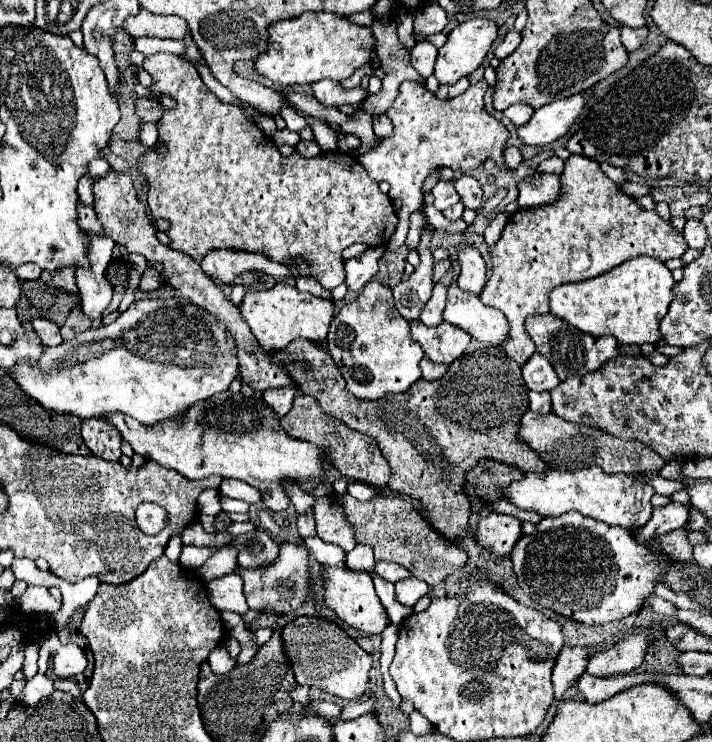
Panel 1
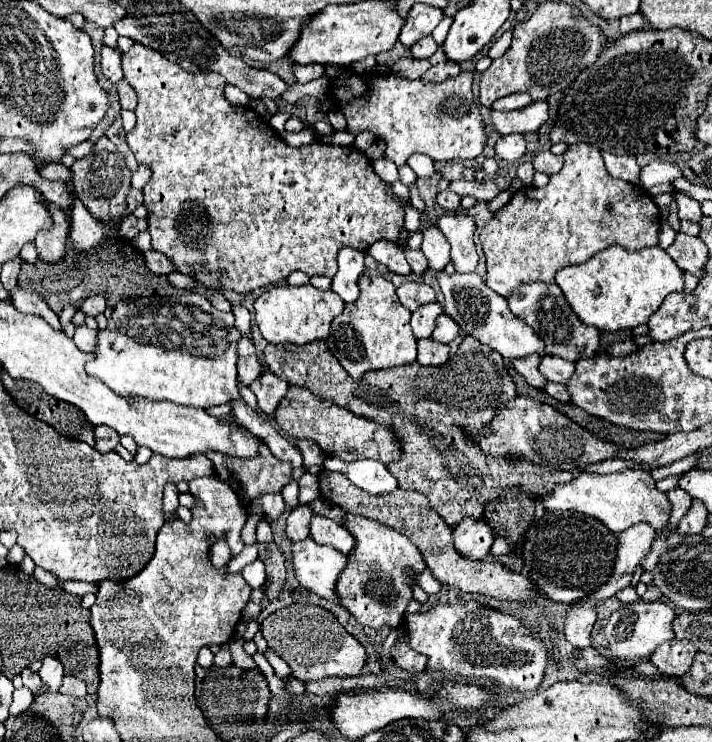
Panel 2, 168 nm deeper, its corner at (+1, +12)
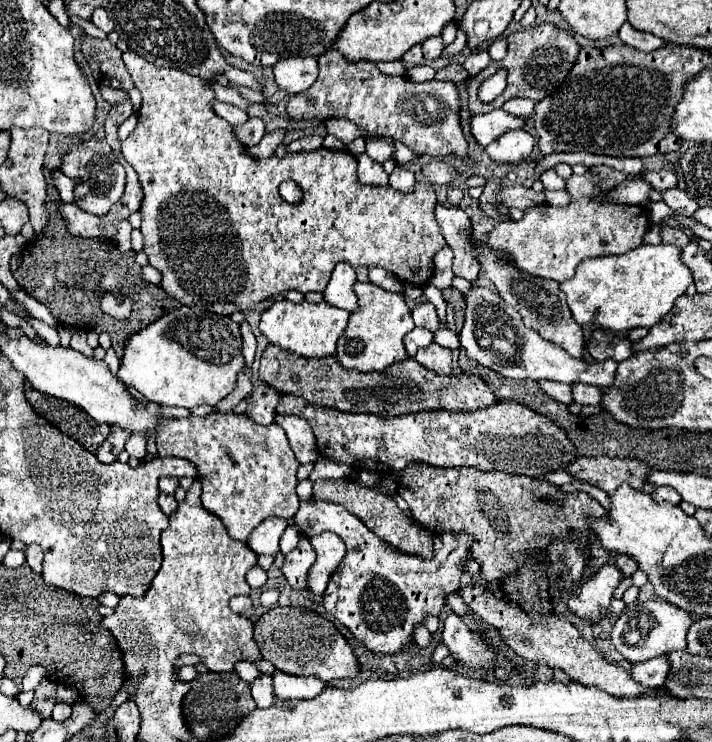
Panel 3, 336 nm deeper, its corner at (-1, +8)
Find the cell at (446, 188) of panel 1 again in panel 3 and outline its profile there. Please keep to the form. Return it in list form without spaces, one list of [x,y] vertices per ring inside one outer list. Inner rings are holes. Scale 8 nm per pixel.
[[[504,186],[496,192],[496,200],[502,206],[516,206],[520,210],[530,208],[530,206],[538,206],[538,204],[546,204],[544,194],[536,194],[532,188],[526,190],[522,186]]]

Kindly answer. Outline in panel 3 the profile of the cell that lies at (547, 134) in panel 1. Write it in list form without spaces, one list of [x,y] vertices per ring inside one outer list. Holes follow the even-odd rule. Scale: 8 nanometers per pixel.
[[[500,108],[488,114],[472,116],[472,134],[480,146],[488,146],[494,140],[498,140],[504,132],[522,130],[524,126],[526,126],[526,118],[516,118]]]

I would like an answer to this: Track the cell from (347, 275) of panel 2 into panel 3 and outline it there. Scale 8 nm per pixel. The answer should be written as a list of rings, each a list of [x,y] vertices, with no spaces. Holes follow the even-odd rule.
[[[336,264],[330,284],[324,290],[324,300],[336,308],[344,308],[350,312],[358,310],[358,296],[352,290],[356,284],[356,270],[350,264]]]

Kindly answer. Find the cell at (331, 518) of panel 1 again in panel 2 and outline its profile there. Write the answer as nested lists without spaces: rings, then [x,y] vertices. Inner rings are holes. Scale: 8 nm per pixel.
[[[312,516],[310,538],[316,544],[332,546],[346,556],[352,552],[352,546],[354,546],[354,538],[350,536],[350,532],[342,524],[334,522],[330,518],[324,518],[324,516]]]

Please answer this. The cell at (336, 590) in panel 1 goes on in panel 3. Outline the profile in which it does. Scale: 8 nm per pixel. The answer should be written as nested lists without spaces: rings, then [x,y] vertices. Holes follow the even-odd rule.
[[[302,538],[300,544],[286,554],[282,572],[288,580],[288,584],[296,590],[306,590],[308,588],[308,572],[316,562],[316,552],[312,548],[312,544],[308,542],[308,538]]]

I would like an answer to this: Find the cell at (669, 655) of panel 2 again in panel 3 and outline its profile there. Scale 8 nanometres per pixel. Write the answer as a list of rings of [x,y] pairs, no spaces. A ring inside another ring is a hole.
[[[664,654],[652,660],[634,664],[632,678],[644,686],[664,686],[668,672],[670,672],[670,662],[668,662],[668,654]]]

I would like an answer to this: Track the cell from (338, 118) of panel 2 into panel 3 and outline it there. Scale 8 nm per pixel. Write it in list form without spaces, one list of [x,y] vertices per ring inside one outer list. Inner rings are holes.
[[[366,152],[356,156],[358,160],[358,180],[362,184],[370,184],[370,186],[388,186],[388,174],[384,172],[382,164],[374,162]]]

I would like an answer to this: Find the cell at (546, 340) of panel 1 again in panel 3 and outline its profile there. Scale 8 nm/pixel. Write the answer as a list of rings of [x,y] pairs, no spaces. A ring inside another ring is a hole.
[[[488,246],[482,248],[482,252],[478,252],[478,262],[482,264],[488,280],[496,286],[498,294],[506,300],[508,306],[512,306],[514,310],[520,312],[520,316],[524,318],[524,324],[528,328],[532,328],[534,332],[538,332],[544,340],[554,342],[558,346],[562,346],[572,358],[582,360],[584,352],[586,352],[586,340],[582,334],[582,328],[574,322],[570,308],[566,306],[566,296],[560,290],[560,284],[554,280],[544,280],[544,278],[536,278],[536,276],[526,276],[524,272],[512,268],[510,264],[498,262],[496,254],[488,252]]]

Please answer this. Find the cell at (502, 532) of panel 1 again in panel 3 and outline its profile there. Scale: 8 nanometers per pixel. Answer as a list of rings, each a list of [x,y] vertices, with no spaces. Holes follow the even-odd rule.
[[[324,500],[300,502],[294,522],[306,536],[328,530],[346,542],[348,554],[328,582],[324,608],[372,652],[398,652],[408,646],[412,642],[414,626],[424,622],[426,614],[440,614],[444,596],[460,588],[464,564],[472,558],[470,546],[474,540],[466,532],[434,536],[434,558],[424,560],[396,550],[372,534],[366,524],[352,516],[344,506]]]

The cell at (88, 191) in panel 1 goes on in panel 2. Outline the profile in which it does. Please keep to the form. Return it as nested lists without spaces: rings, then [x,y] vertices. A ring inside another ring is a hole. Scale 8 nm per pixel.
[[[48,164],[44,170],[40,170],[40,176],[46,178],[46,180],[66,182],[66,180],[72,176],[72,172],[70,172],[70,168],[66,168],[66,166],[62,166],[62,164]]]

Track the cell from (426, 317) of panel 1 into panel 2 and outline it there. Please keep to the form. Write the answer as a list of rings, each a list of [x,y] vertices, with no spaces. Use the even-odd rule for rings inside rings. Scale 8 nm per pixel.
[[[438,302],[426,304],[422,308],[418,308],[416,312],[412,312],[412,332],[416,338],[430,338],[436,318],[442,314],[442,308]]]

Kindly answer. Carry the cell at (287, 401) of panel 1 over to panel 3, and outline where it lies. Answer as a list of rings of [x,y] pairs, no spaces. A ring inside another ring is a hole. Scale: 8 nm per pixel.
[[[260,384],[254,388],[254,392],[248,396],[248,410],[246,414],[258,422],[258,424],[272,424],[276,416],[276,404],[280,400],[280,392],[276,388],[270,388],[268,384]]]

